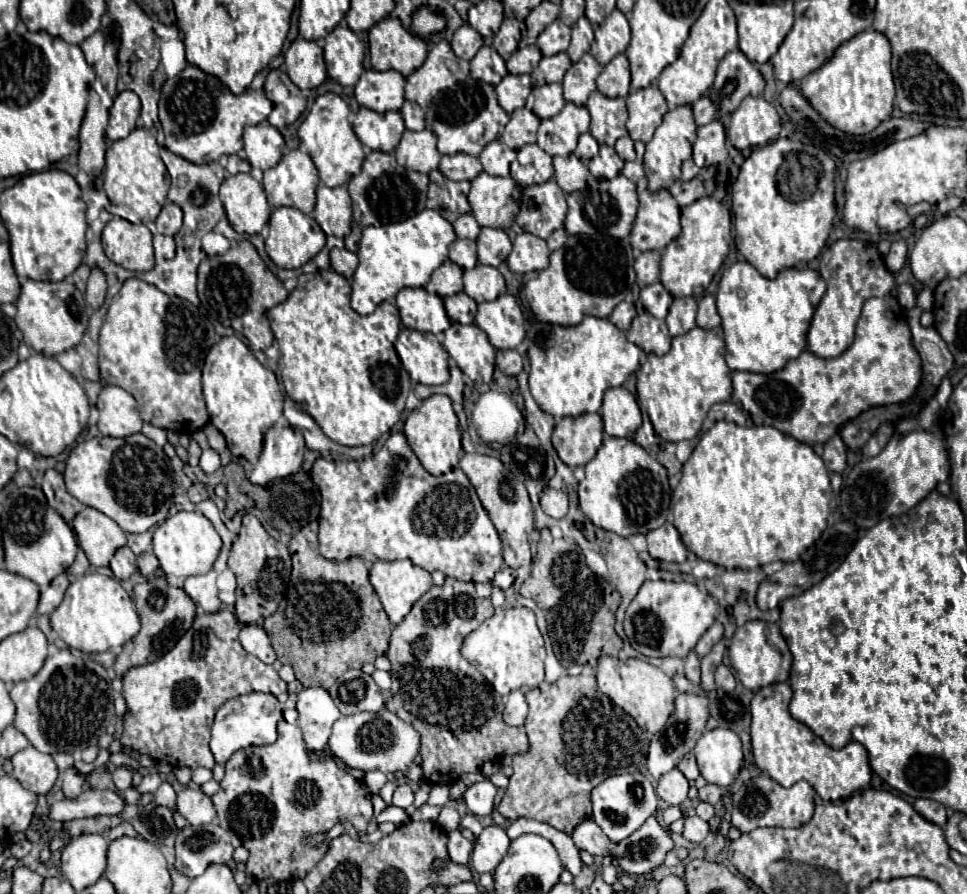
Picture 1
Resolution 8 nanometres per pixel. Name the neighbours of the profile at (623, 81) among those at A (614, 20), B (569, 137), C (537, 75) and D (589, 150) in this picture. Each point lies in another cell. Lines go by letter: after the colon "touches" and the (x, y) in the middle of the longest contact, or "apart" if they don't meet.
A: touches (613, 57)
B: apart
C: apart
D: apart

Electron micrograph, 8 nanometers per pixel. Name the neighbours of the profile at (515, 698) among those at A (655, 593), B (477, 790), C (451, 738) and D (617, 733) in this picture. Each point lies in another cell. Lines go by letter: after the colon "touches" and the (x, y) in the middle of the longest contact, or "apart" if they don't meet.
A: apart
B: apart
C: touches (503, 717)
D: touches (527, 713)

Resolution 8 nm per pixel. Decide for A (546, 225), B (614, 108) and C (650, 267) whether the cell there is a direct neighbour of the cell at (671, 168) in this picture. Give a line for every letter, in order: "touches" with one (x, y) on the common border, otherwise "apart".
A: apart
B: apart
C: apart

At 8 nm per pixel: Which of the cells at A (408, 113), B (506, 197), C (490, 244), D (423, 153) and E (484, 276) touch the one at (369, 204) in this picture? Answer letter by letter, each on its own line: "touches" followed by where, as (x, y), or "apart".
A: apart
B: apart
C: apart
D: touches (405, 166)
E: apart

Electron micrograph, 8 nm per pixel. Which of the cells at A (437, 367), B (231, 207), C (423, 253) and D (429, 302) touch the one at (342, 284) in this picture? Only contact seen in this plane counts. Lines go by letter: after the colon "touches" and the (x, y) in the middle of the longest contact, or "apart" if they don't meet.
A: touches (409, 375)
B: apart
C: touches (356, 310)
D: touches (397, 308)

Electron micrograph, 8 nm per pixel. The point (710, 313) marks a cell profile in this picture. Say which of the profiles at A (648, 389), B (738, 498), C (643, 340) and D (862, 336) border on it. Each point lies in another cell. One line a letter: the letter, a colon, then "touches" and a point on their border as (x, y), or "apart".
A: touches (707, 328)
B: apart
C: apart
D: apart

